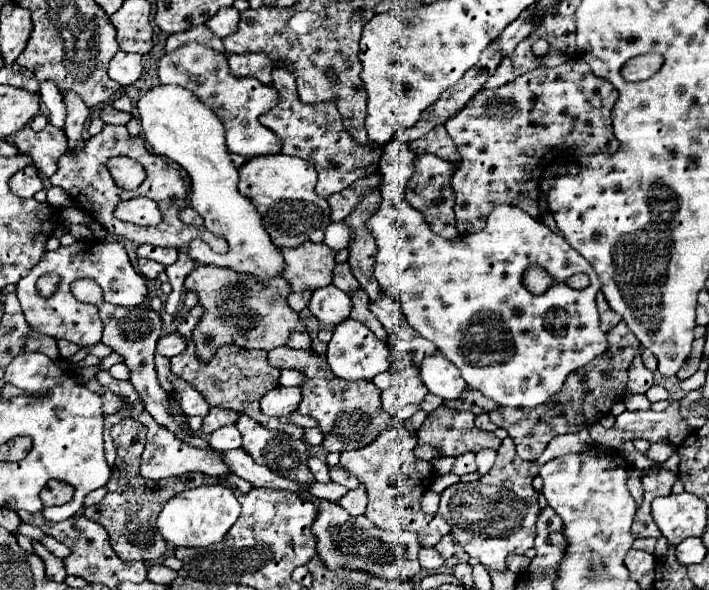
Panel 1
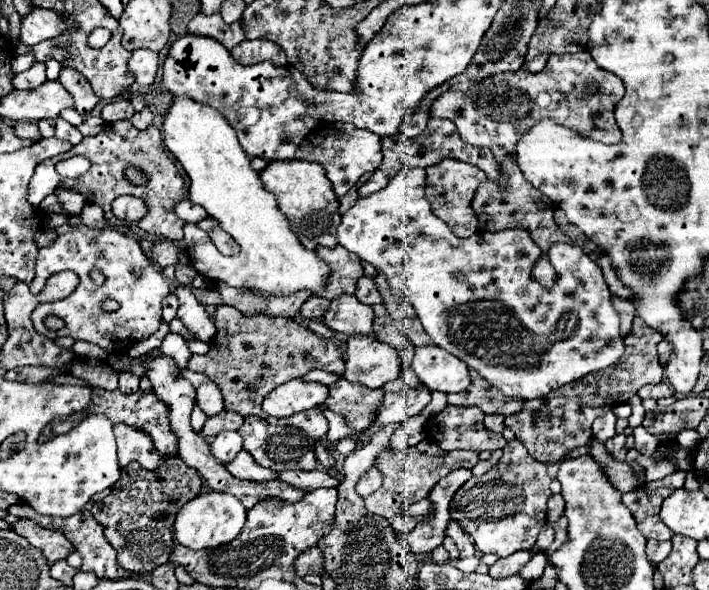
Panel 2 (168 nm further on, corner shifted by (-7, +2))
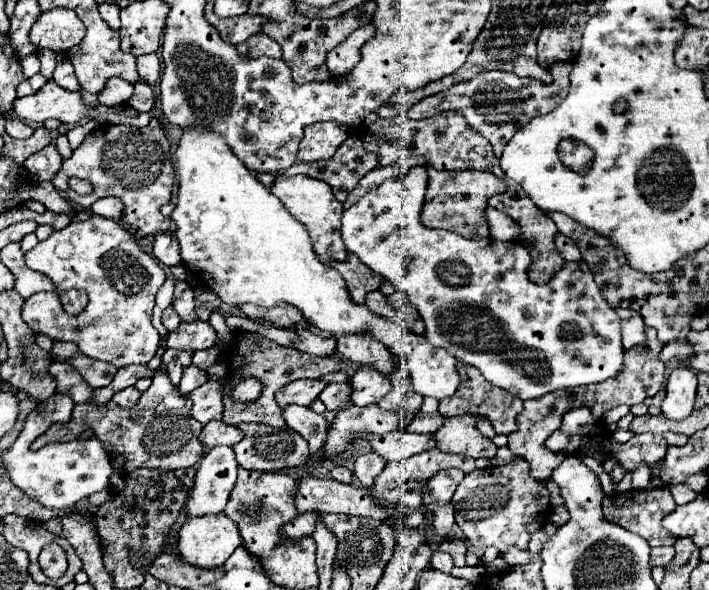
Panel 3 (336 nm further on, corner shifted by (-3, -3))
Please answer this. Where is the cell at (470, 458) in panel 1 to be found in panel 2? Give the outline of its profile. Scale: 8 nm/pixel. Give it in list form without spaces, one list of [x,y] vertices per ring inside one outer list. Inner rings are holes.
[[[386,444],[376,458],[376,468],[382,472],[382,478],[384,478],[384,482],[380,486],[380,496],[370,496],[364,500],[364,504],[370,512],[384,516],[398,534],[406,534],[406,532],[414,530],[414,526],[418,522],[426,522],[426,516],[414,516],[412,518],[412,516],[402,514],[402,508],[406,504],[414,504],[414,502],[420,502],[422,498],[426,498],[430,494],[430,490],[434,488],[434,484],[440,478],[444,478],[446,474],[450,474],[452,470],[474,468],[479,461],[479,454],[472,450],[451,451],[444,458],[436,458],[436,456],[422,454],[418,448],[392,450],[390,444]]]

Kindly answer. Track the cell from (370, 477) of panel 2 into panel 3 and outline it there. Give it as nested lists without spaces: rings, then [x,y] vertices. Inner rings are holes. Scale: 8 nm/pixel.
[[[364,453],[354,463],[354,475],[362,483],[362,487],[370,489],[374,479],[382,473],[384,465],[386,465],[386,461],[378,453]]]

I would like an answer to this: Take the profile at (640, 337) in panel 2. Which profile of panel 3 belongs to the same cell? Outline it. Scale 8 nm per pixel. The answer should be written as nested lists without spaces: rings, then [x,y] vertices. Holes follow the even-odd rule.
[[[648,329],[648,341],[644,347],[634,347],[624,353],[624,367],[616,377],[626,383],[626,405],[632,407],[642,403],[646,397],[652,397],[660,391],[664,383],[664,363],[660,361],[660,351],[664,343],[656,339],[656,331]]]

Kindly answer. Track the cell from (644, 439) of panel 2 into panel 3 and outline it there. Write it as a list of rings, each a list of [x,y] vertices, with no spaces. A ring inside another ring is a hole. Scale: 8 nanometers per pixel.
[[[642,467],[642,471],[634,471],[634,475],[632,475],[632,487],[634,489],[646,489],[650,479],[652,479],[650,471],[646,471],[646,467]]]

